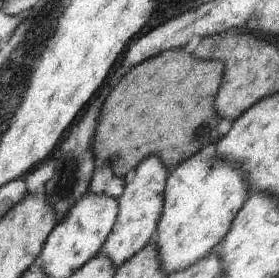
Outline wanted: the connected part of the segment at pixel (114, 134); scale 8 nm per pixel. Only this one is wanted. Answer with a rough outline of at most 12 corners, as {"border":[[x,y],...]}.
{"border":[[163,52],[101,106],[95,160],[176,168],[217,140],[224,62]]}

